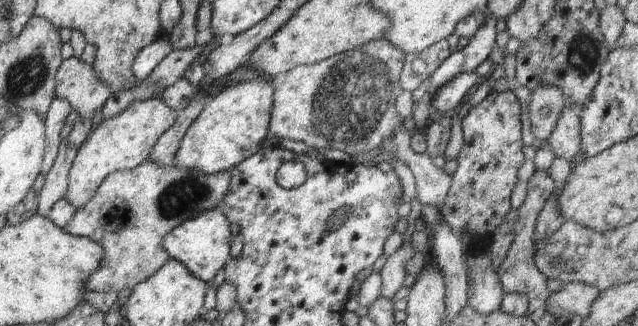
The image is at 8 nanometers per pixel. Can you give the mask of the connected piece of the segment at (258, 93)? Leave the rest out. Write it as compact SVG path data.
M260 76L251 81L237 83L235 86L223 89L216 98L211 98L198 118L194 119L190 128L186 131L185 138L181 140L181 145L175 156L174 166L213 175L219 172L228 172L239 162L245 161L250 155L256 154L261 149L266 136L268 136L272 103L273 86Z

